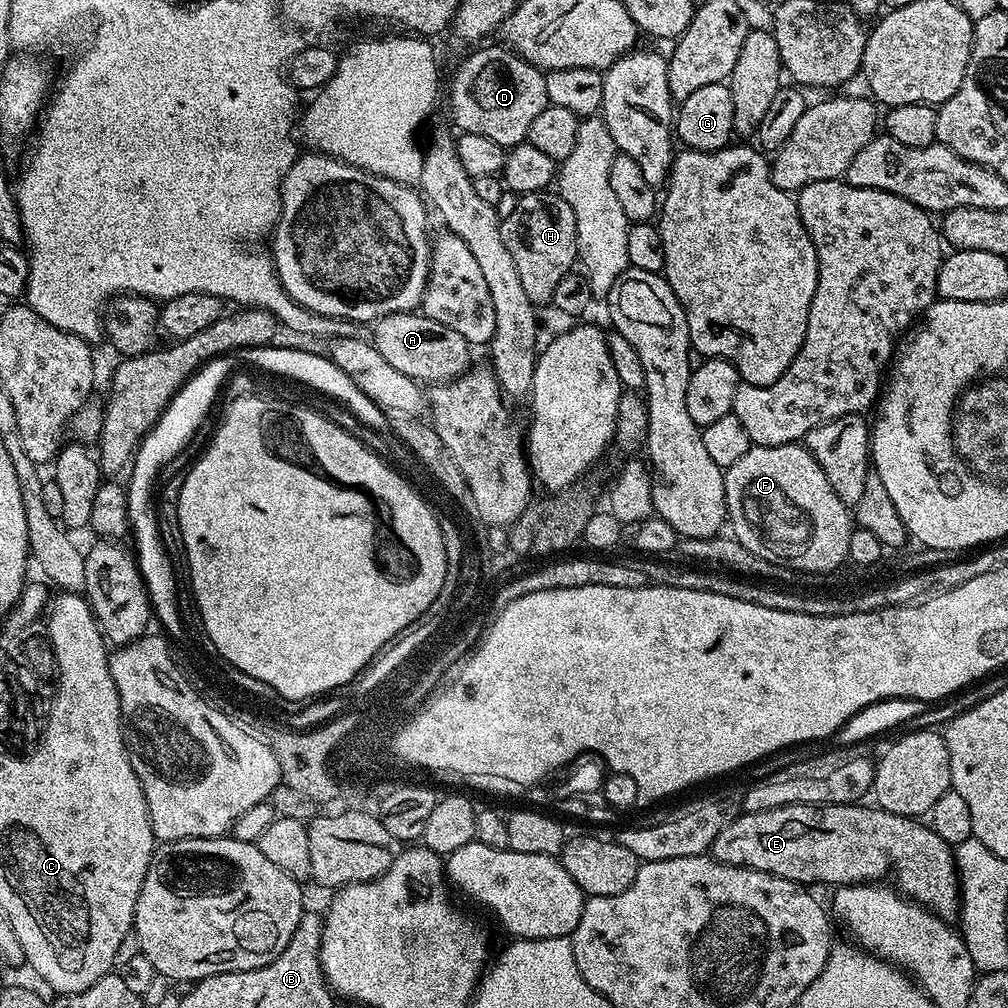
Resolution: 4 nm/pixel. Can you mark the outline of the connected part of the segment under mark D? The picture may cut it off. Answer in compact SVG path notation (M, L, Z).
M484 47L469 51L472 53L457 66L452 81L447 81L448 108L461 133L482 134L507 150L527 141L530 122L549 105L545 73L507 47Z

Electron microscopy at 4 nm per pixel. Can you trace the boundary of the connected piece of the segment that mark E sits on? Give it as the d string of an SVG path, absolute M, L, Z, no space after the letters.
M867 803L855 804L784 804L774 810L744 812L724 827L714 838L711 857L719 864L762 870L778 878L793 880L795 884L867 884L880 882L889 876L891 887L901 896L921 904L935 916L949 922L957 919L960 911L960 877L956 871L953 845L948 844L927 823L911 816L890 814Z

